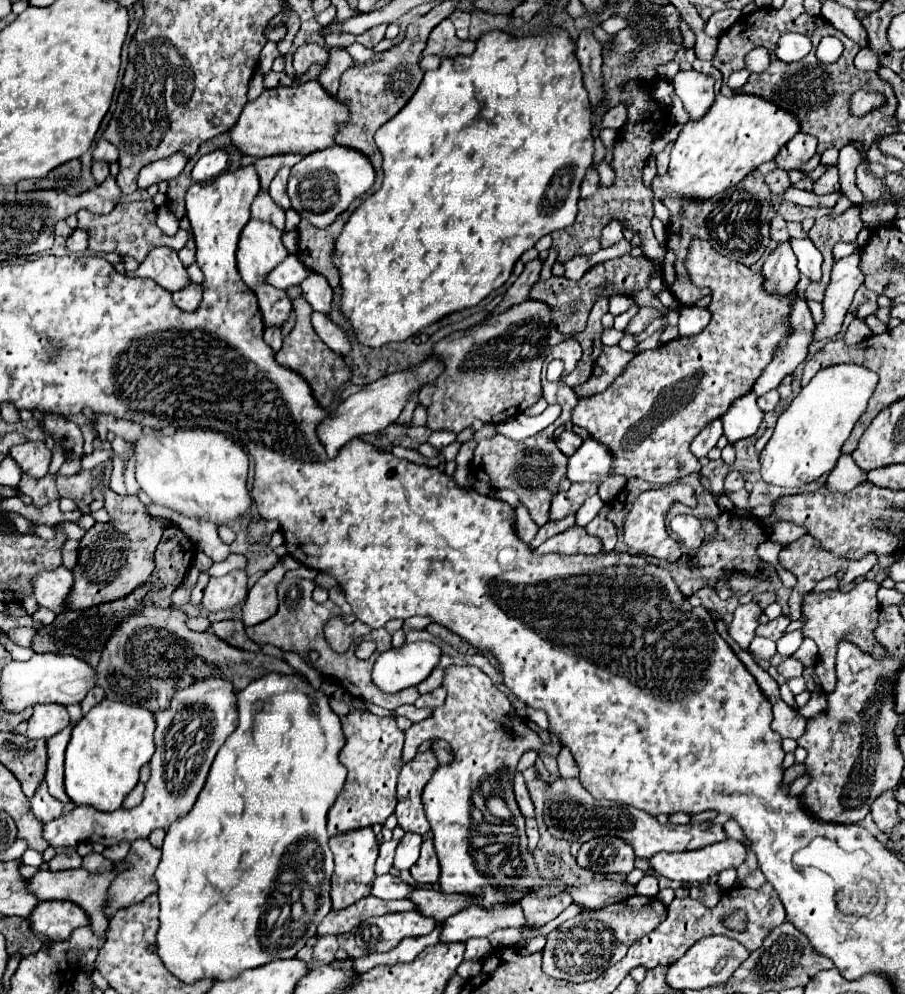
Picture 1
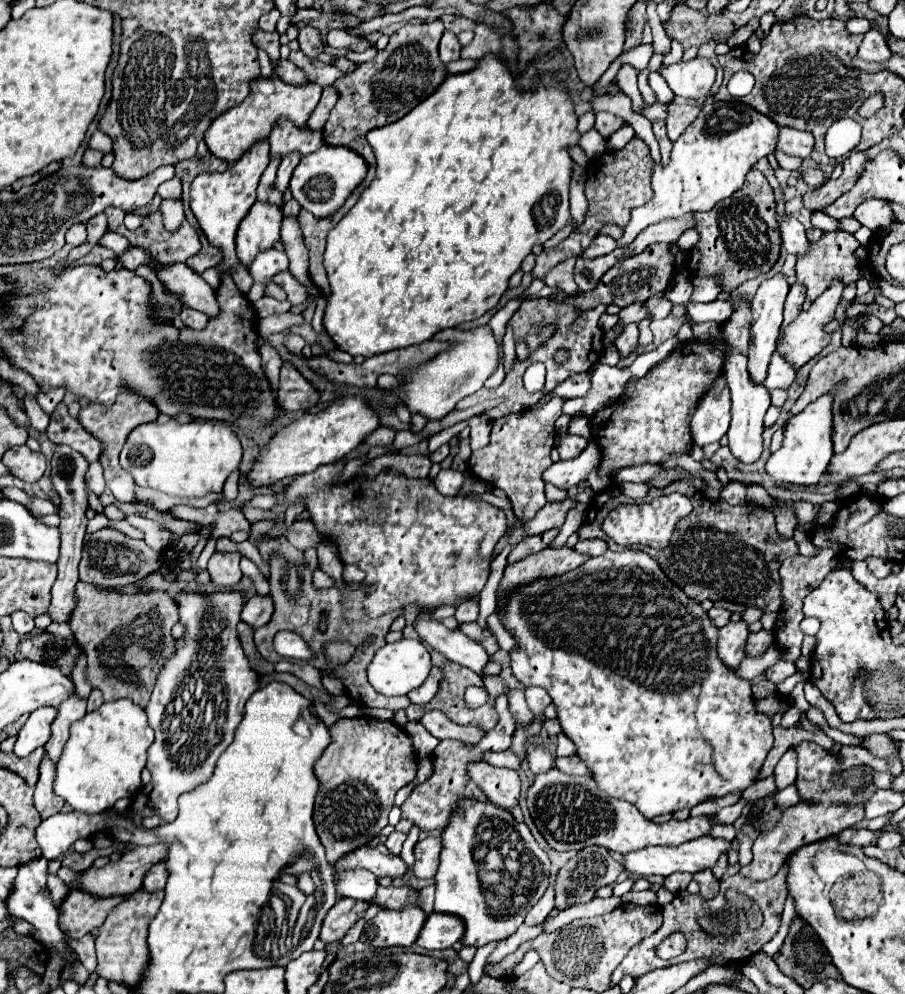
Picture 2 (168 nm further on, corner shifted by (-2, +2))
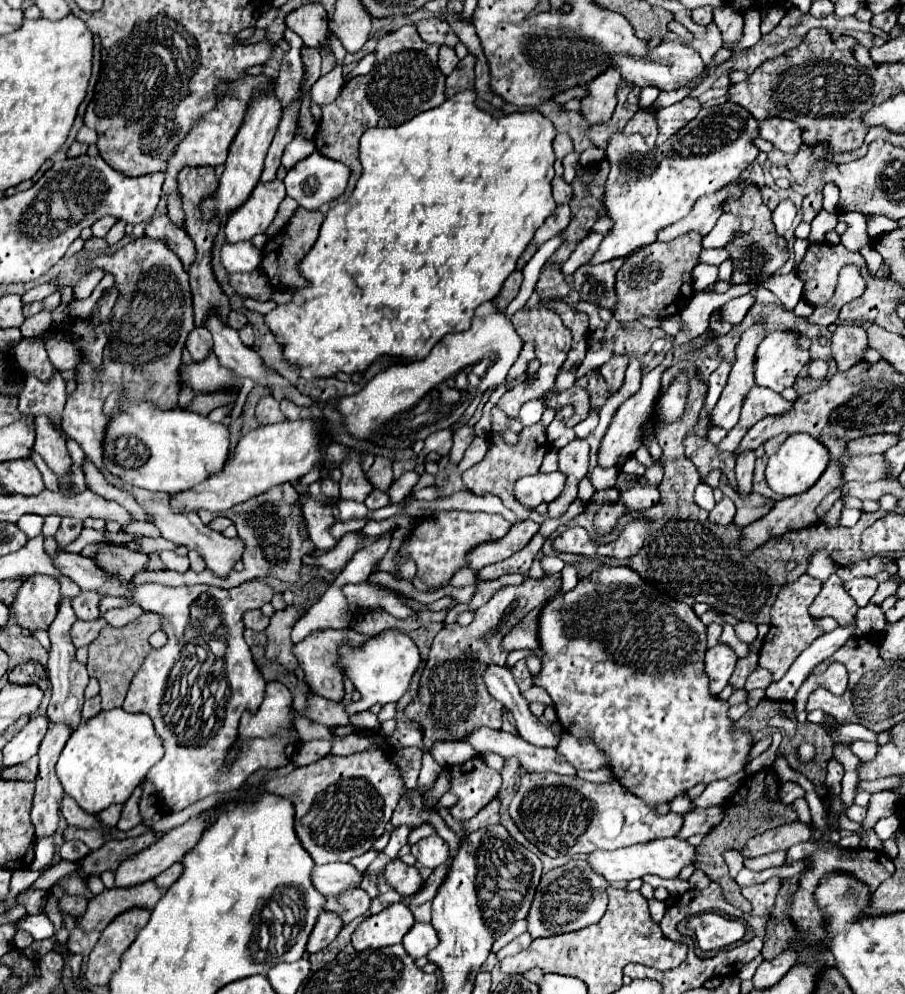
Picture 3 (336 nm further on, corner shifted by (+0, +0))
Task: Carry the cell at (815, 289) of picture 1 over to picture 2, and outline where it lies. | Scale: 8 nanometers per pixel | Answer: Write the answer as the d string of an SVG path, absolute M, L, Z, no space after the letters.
M828 232L818 242L812 244L810 256L798 256L796 276L798 282L806 286L806 298L816 300L828 286L832 278L840 278L844 284L858 280L858 260L854 258L854 250L858 248L858 240L850 232Z

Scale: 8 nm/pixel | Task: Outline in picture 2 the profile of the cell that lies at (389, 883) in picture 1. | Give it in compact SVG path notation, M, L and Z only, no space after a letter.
M346 870L336 874L336 892L342 898L370 900L378 890L378 878L368 870Z

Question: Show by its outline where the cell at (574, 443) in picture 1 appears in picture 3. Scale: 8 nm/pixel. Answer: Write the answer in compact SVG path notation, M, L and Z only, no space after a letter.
M572 440L558 452L560 458L560 472L566 476L566 484L562 494L548 504L548 516L558 518L566 512L566 508L576 500L578 484L588 472L590 464L590 446L586 440Z

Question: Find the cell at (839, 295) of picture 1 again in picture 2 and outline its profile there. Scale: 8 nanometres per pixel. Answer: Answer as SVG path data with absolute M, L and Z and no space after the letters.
M832 280L830 288L812 302L810 310L808 310L808 312L802 312L790 326L784 328L784 338L782 338L780 352L782 352L782 356L784 356L786 360L790 360L790 362L794 364L794 368L800 368L802 364L806 364L810 358L814 358L816 354L820 354L820 352L828 346L832 334L824 332L824 326L826 326L830 320L834 320L836 306L838 306L840 300L842 300L842 290L844 290L842 282L840 282L840 280Z

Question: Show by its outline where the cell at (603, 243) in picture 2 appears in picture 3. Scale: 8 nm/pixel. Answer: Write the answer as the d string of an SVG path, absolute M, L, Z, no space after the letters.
M590 232L588 238L584 238L582 242L578 242L576 250L574 250L574 252L568 256L568 260L562 264L562 272L564 272L566 276L572 276L578 266L584 266L584 264L592 258L592 254L594 254L596 248L600 246L600 242L602 242L602 234Z

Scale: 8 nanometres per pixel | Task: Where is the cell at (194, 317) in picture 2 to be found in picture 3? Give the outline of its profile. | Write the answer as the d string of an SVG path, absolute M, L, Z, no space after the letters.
M194 328L186 340L186 348L192 356L192 362L202 362L204 358L208 358L208 354L212 354L212 334L208 332L208 328Z

